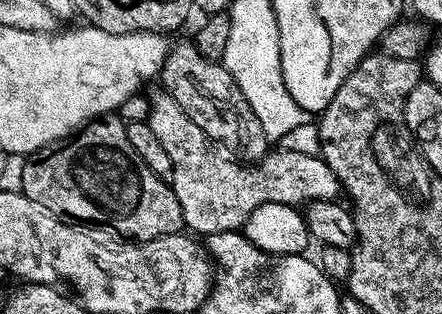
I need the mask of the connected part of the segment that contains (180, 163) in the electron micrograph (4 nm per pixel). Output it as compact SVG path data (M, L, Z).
M163 88L157 89L157 94L152 94L150 99L148 127L170 155L170 185L174 196L178 196L185 227L193 235L239 231L259 206L271 202L300 208L316 201L327 202L335 199L336 193L341 193L339 180L323 158L304 150L276 149L255 164L241 164L240 192L226 192L224 184L226 188L232 186L230 176L226 178L225 160L222 160L222 152L218 152L212 139L198 128L198 124L194 124L194 120L190 120L190 116L186 116L182 107Z

